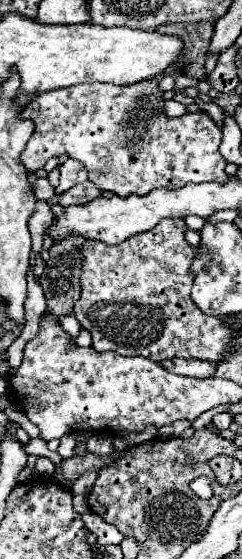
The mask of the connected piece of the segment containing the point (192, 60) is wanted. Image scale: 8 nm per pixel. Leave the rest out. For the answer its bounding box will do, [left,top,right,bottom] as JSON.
[156,22,214,80]

